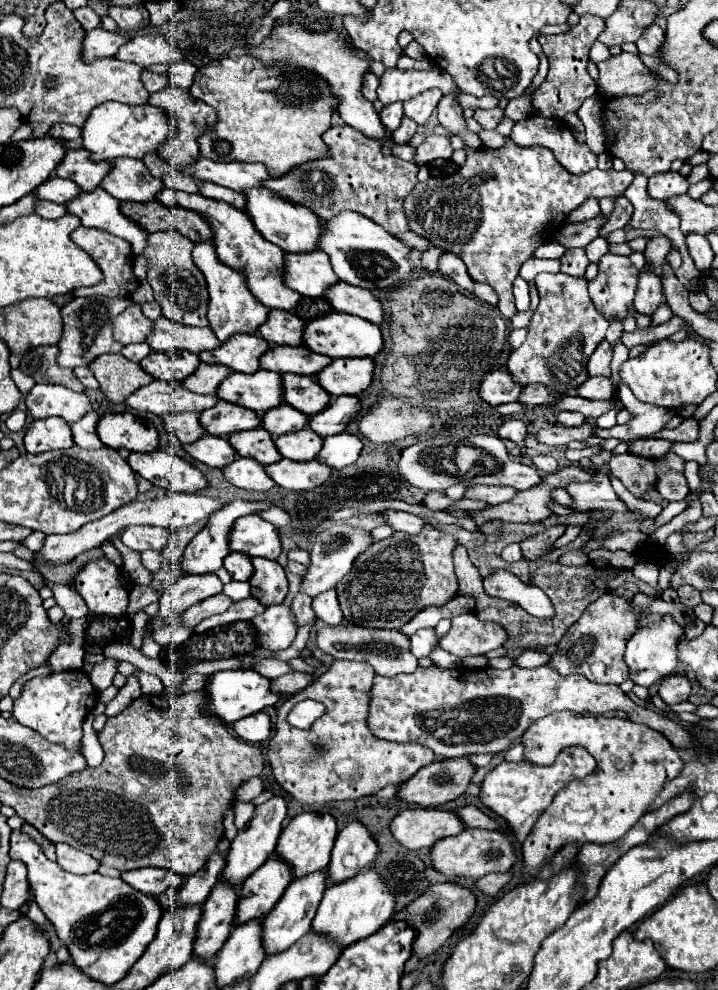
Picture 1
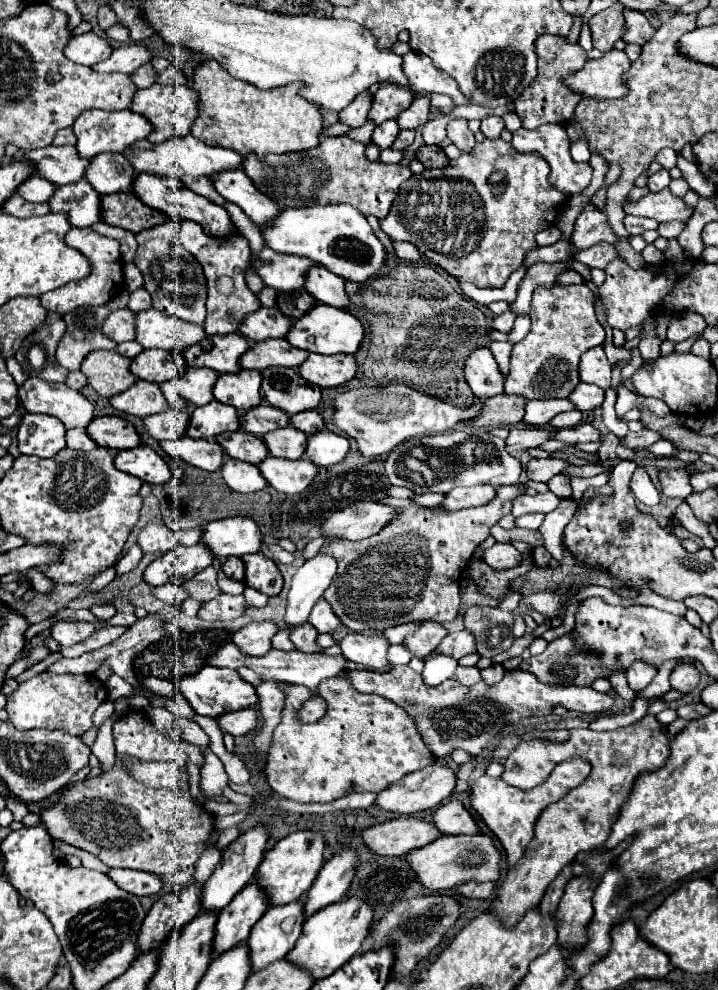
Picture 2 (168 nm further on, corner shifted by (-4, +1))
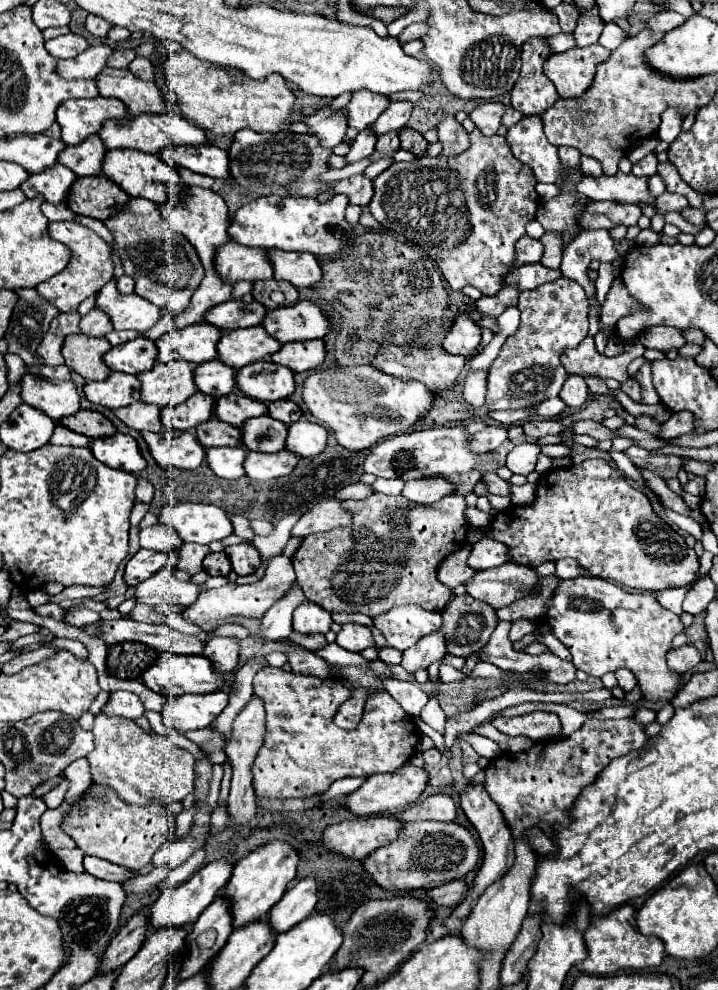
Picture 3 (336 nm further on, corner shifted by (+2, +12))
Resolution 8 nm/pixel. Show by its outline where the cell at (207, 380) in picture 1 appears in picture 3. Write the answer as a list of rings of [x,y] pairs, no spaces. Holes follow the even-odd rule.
[[[176,360],[170,364],[158,362],[152,370],[138,374],[142,382],[142,402],[156,404],[160,408],[186,402],[198,392],[194,384],[194,362]]]

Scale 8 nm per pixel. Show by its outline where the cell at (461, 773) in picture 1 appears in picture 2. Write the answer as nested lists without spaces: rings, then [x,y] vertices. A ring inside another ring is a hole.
[[[432,763],[420,771],[414,771],[400,779],[400,783],[394,783],[392,787],[386,787],[376,797],[376,807],[382,811],[392,811],[398,815],[412,815],[424,809],[436,809],[442,801],[446,801],[452,795],[452,789],[456,785],[456,773],[440,763]]]

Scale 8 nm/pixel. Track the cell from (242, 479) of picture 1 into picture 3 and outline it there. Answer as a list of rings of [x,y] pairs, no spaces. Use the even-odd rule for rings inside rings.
[[[210,448],[206,450],[206,462],[216,476],[226,480],[238,480],[244,476],[246,448]]]

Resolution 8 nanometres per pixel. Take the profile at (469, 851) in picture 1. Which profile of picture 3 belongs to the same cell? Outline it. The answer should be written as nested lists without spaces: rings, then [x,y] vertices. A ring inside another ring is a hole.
[[[408,822],[400,836],[384,848],[378,848],[364,860],[366,870],[382,888],[394,890],[416,890],[436,888],[456,878],[464,878],[476,868],[482,852],[476,838],[464,826],[456,822]]]

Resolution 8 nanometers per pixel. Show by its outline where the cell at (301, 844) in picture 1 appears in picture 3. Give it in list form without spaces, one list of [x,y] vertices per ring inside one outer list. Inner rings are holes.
[[[272,840],[268,844],[258,846],[250,854],[246,854],[234,866],[232,878],[222,892],[222,896],[230,898],[232,904],[234,904],[234,908],[232,908],[234,928],[244,926],[244,924],[248,924],[252,920],[258,920],[258,918],[266,918],[270,908],[284,896],[288,884],[296,878],[298,864],[300,864],[298,850],[284,840]]]

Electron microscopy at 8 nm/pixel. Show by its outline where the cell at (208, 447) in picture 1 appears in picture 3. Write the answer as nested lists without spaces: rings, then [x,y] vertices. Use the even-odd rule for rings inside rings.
[[[142,432],[156,462],[164,468],[194,470],[204,462],[206,448],[192,432]]]

